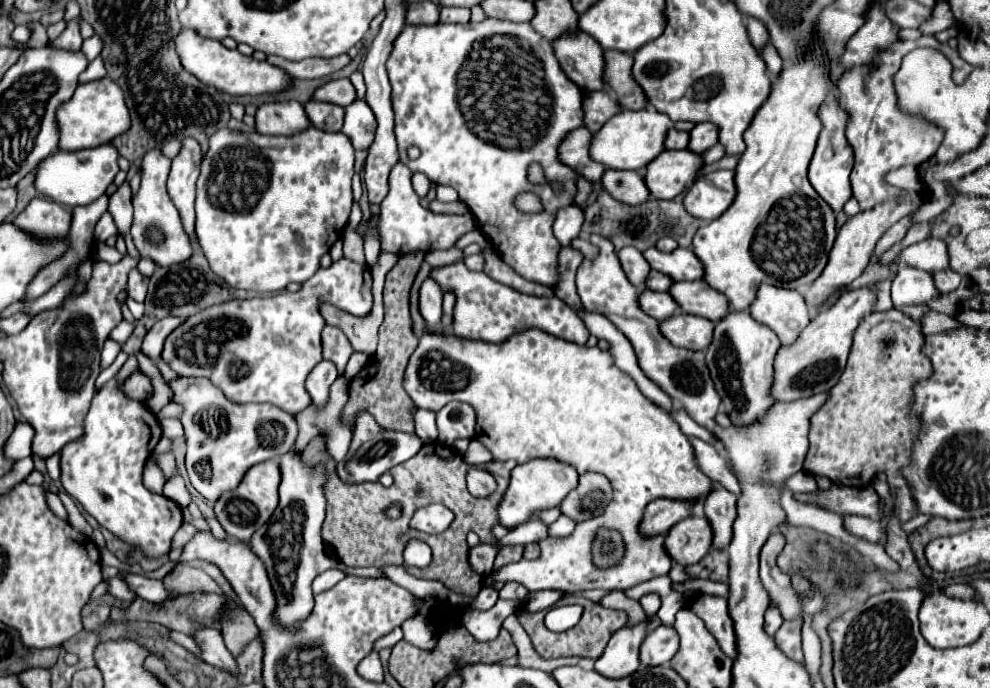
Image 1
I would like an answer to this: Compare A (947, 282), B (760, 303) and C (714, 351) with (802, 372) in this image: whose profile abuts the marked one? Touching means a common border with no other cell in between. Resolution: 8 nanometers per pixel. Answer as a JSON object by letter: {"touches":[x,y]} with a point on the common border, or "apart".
{"A":"apart","B":{"touches":[798,335]},"C":{"touches":[772,374]}}

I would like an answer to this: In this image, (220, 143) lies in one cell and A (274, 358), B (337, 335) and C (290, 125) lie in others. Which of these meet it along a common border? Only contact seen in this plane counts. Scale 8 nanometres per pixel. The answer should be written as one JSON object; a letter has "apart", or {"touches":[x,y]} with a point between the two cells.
{"A":{"touches":[270,294]},"B":"apart","C":{"touches":[280,134]}}

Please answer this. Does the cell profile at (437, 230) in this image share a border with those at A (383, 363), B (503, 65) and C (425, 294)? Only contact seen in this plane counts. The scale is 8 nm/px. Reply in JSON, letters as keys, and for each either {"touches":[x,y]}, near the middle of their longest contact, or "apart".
{"A":{"touches":[413,252]},"B":{"touches":[406,166]},"C":"apart"}

